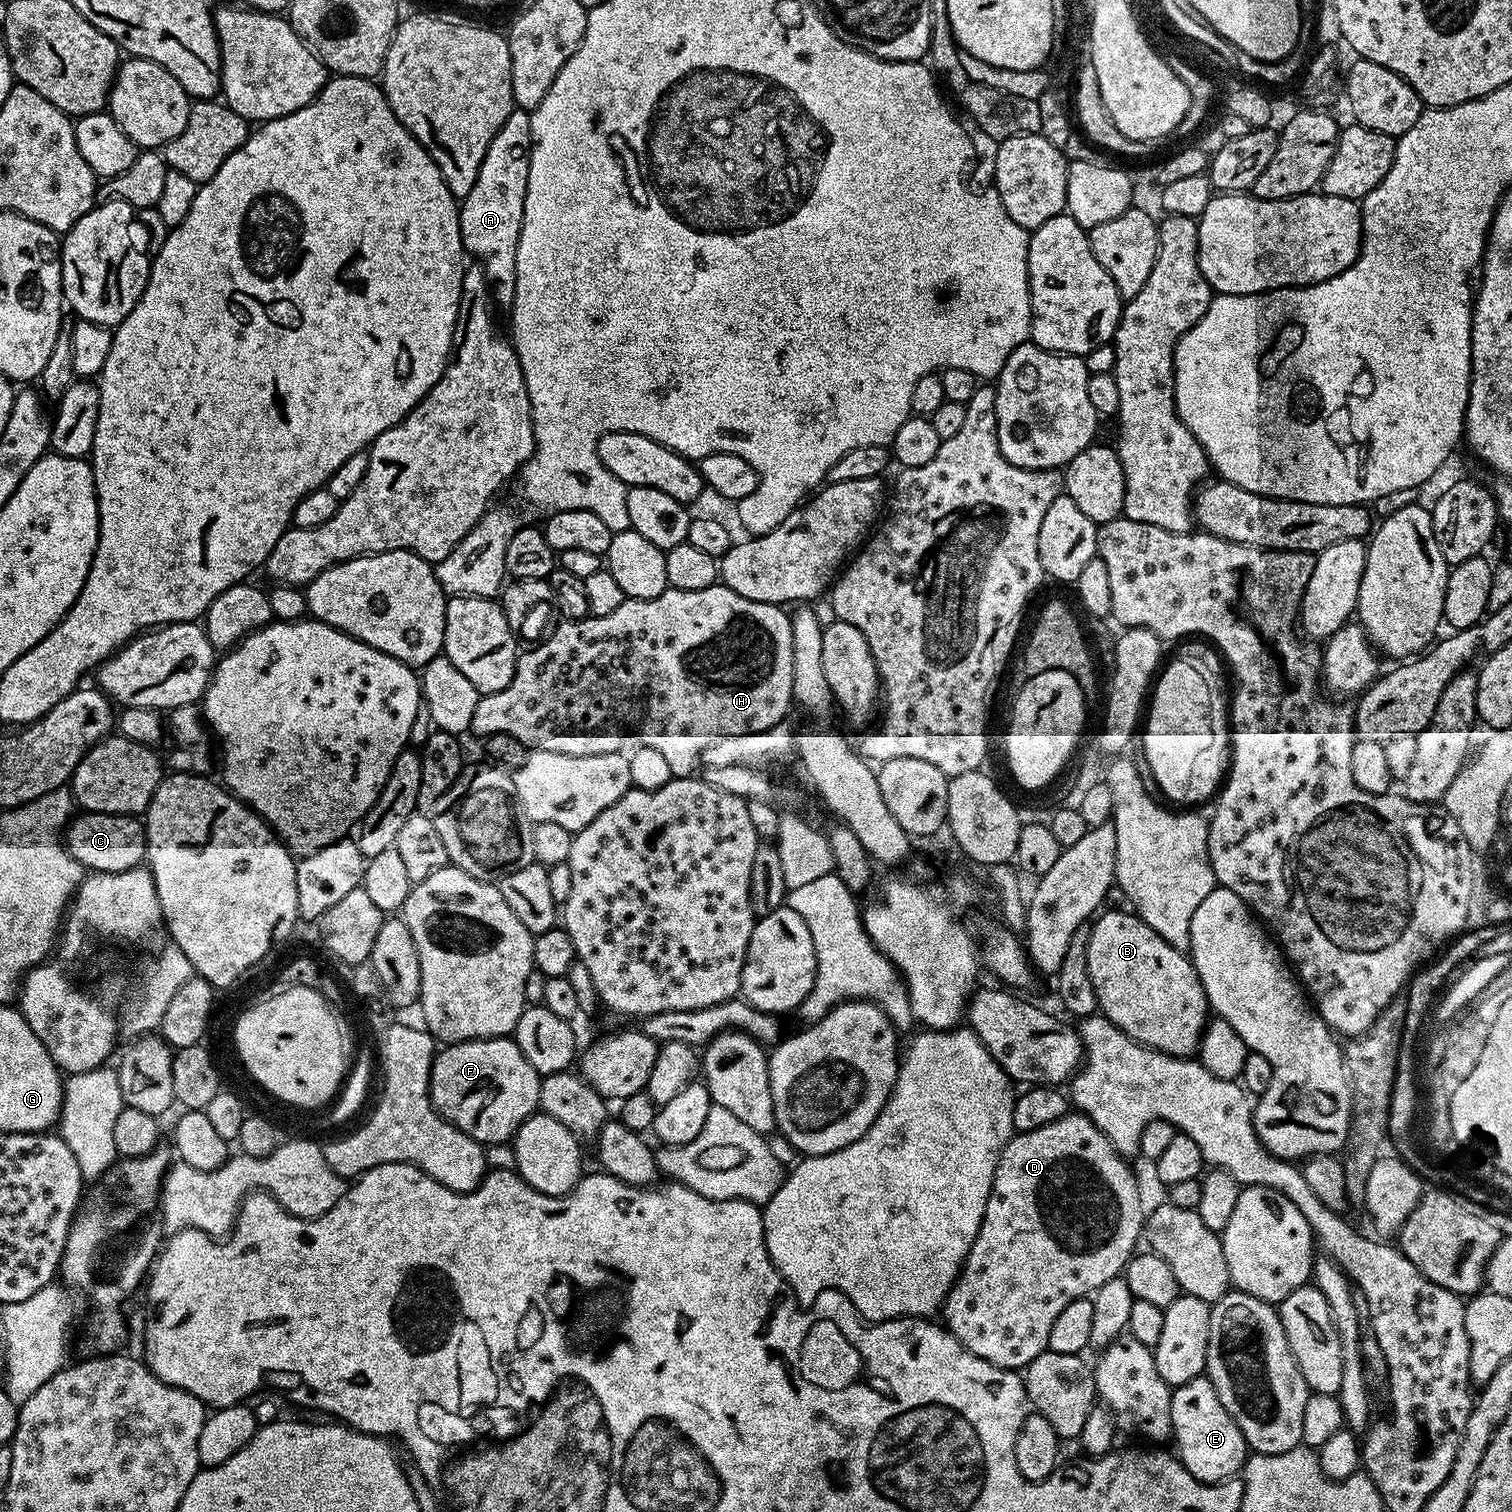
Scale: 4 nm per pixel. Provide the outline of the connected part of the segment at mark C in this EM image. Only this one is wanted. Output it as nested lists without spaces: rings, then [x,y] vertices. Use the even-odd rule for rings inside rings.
[[[81,811],[66,829],[66,847],[89,873],[125,872],[139,868],[148,855],[148,833],[136,816]]]

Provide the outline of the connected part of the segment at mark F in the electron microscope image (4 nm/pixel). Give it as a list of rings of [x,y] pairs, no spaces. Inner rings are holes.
[[[493,1038],[490,1040],[462,1040],[459,1042],[449,1043],[447,1046],[441,1047],[437,1051],[432,1062],[432,1079],[430,1081],[430,1095],[432,1097],[432,1104],[435,1106],[437,1112],[444,1117],[445,1120],[455,1126],[458,1130],[462,1130],[470,1138],[474,1138],[479,1144],[491,1146],[491,1144],[504,1144],[513,1139],[516,1131],[520,1129],[522,1124],[529,1120],[531,1116],[540,1107],[540,1081],[542,1079],[541,1073],[534,1070],[532,1063],[527,1060],[522,1054],[522,1050],[516,1045],[515,1039],[512,1038]]]

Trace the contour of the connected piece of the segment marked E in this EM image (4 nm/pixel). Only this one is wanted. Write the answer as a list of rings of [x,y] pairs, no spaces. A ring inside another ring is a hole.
[[[1207,1375],[1194,1378],[1181,1388],[1172,1388],[1170,1418],[1178,1459],[1201,1484],[1220,1484],[1233,1479],[1243,1469],[1250,1455],[1248,1443],[1242,1430],[1238,1430],[1238,1422],[1234,1422],[1226,1406],[1222,1406]]]

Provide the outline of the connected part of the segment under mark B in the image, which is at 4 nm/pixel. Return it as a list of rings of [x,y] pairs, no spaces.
[[[1101,911],[1091,921],[1088,933],[1088,969],[1090,982],[1094,982],[1094,994],[1098,994],[1099,1011],[1114,1026],[1130,1037],[1167,1056],[1188,1058],[1199,1049],[1201,1037],[1210,1019],[1208,996],[1196,973],[1196,967],[1185,953],[1163,940],[1146,922],[1131,911]]]

